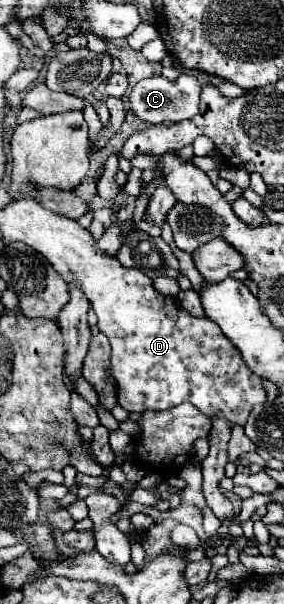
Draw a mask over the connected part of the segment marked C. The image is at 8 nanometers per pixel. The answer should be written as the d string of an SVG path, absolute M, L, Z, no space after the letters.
M180 73L178 79L168 81L164 77L150 77L150 79L142 79L132 91L130 91L130 105L132 111L146 123L164 123L164 121L184 121L184 119L192 119L198 113L198 97L200 97L200 81L194 75L188 73Z

